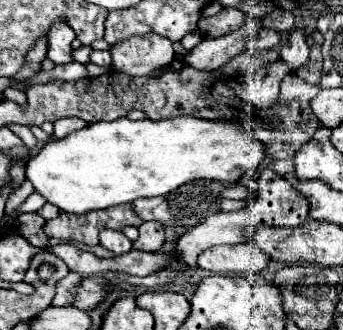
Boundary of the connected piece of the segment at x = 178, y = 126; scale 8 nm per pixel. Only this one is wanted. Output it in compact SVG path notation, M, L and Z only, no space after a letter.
M178 116L166 120L128 120L120 118L114 122L96 122L84 130L72 132L62 140L52 138L36 156L28 160L26 178L34 184L50 204L64 212L84 214L92 210L102 210L136 198L164 196L182 184L194 180L216 180L226 184L238 182L244 174L256 172L264 160L264 146L256 140L244 124L238 120L202 120L194 116Z

